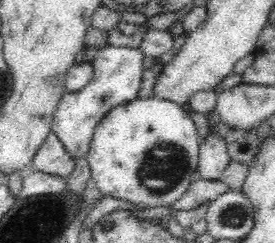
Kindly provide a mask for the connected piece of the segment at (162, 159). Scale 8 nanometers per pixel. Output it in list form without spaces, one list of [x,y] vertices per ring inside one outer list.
[[[140,98],[115,106],[96,125],[91,140],[87,162],[96,187],[103,196],[128,200],[143,207],[143,210],[157,206],[171,206],[185,194],[191,184],[193,172],[198,170],[199,136],[195,123],[182,106],[169,100]]]

